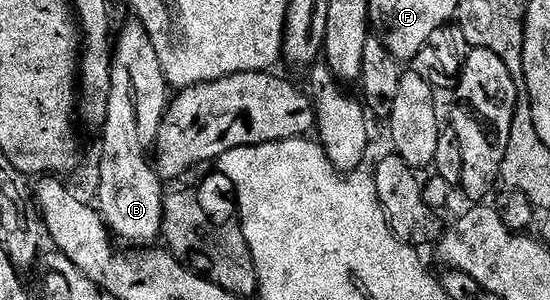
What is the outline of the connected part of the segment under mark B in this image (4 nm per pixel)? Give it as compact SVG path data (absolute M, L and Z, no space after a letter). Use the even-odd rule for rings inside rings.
M132 18L124 29L119 29L112 53L112 85L110 110L102 129L100 140L100 204L98 211L117 241L125 240L128 246L152 246L161 239L164 226L165 185L159 172L150 163L156 146L156 134L170 103L170 89L158 62L158 50L139 20Z

